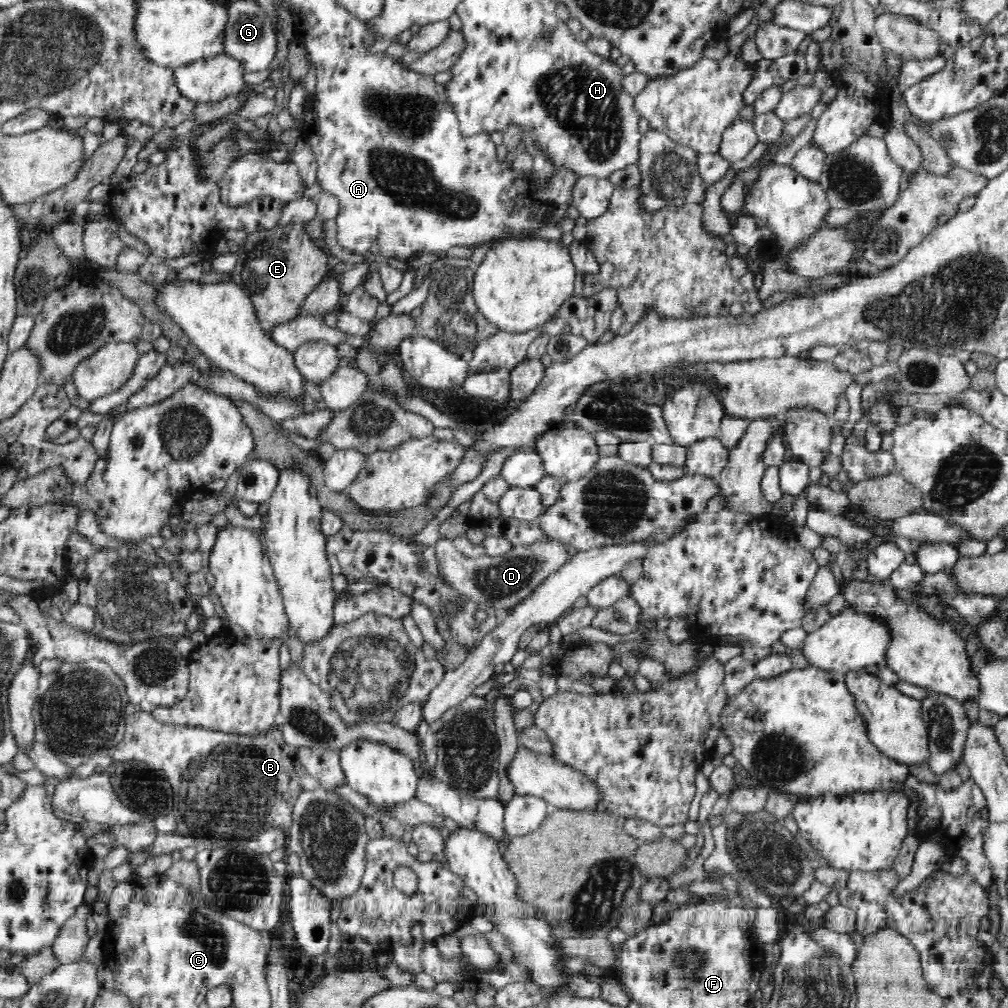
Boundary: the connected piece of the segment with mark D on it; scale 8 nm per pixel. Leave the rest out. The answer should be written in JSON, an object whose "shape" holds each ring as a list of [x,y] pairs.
{"shape":[[[544,533],[544,536],[527,545],[516,545],[508,554],[502,556],[484,555],[480,558],[468,558],[455,549],[452,539],[439,536],[435,544],[440,573],[454,589],[468,595],[483,605],[511,610],[530,596],[548,576],[552,576],[560,566],[576,556],[578,547]]]}

